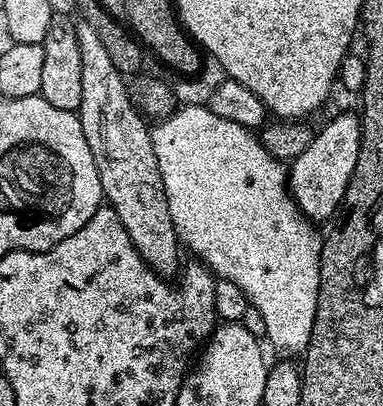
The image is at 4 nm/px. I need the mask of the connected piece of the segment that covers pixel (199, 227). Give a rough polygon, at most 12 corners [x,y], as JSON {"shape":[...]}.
{"shape":[[155,128],[178,241],[304,353],[322,237],[250,129]]}

